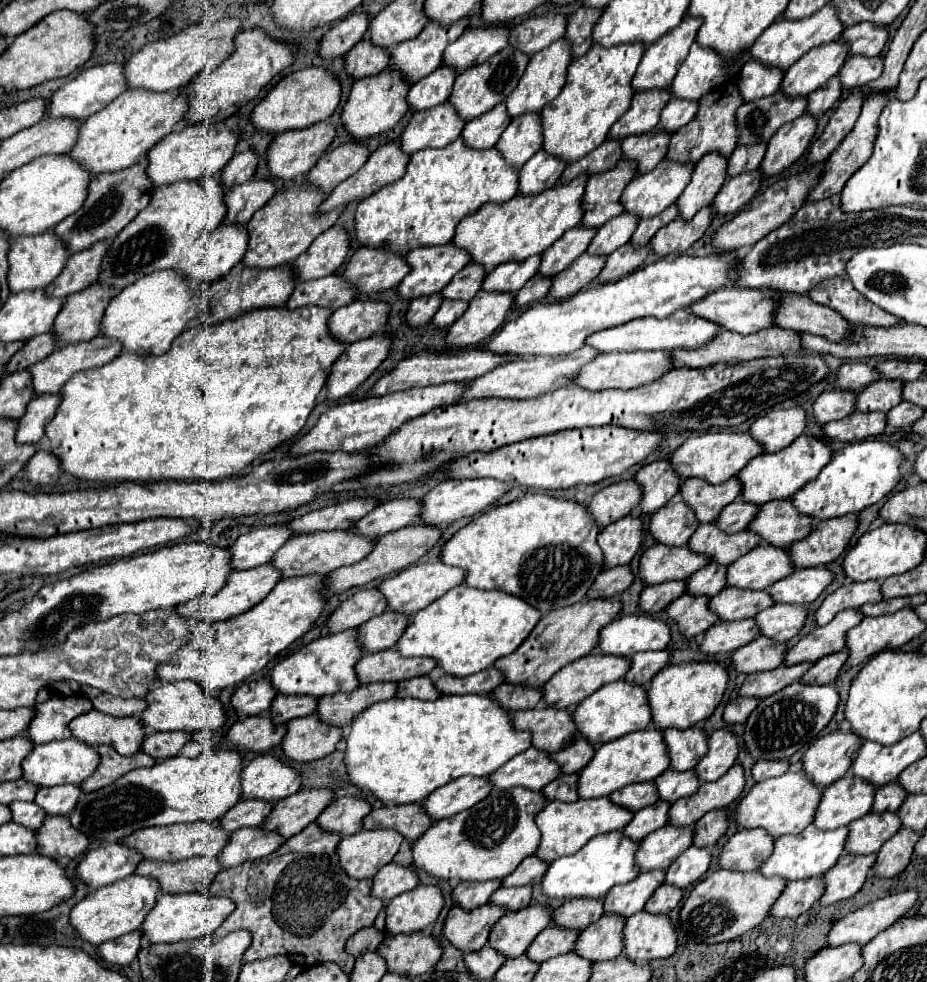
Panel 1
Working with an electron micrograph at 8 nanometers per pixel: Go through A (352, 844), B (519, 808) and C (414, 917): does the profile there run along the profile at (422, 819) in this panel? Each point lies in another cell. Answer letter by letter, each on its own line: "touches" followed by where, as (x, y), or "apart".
A: touches (385, 828)
B: touches (423, 833)
C: apart

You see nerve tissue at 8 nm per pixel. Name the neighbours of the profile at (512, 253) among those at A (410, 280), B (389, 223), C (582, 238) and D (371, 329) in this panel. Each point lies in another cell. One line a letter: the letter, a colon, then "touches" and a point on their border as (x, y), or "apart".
A: touches (463, 250)
B: touches (478, 211)
C: touches (559, 238)
D: apart

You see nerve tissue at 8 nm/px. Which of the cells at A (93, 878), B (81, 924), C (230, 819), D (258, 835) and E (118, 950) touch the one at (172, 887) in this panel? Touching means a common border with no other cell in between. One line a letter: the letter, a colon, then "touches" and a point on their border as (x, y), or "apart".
A: touches (137, 865)
B: touches (151, 878)
C: apart
D: touches (218, 863)
E: apart

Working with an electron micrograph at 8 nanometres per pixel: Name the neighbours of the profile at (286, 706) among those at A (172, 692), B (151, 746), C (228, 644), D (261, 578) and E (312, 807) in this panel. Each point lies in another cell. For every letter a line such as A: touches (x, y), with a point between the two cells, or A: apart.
A: apart
B: apart
C: apart
D: apart
E: apart

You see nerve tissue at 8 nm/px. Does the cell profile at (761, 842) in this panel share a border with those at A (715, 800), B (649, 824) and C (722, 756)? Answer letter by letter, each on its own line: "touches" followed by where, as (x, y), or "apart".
A: apart
B: apart
C: apart

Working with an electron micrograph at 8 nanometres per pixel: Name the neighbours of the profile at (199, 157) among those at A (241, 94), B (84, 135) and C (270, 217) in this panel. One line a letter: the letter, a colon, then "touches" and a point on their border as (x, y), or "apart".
A: touches (201, 123)
B: touches (159, 140)
C: apart

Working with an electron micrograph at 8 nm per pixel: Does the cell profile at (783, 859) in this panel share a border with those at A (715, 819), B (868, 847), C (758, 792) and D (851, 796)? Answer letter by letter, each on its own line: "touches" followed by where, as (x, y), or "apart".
A: apart
B: touches (845, 839)
C: touches (793, 834)
D: touches (827, 829)

